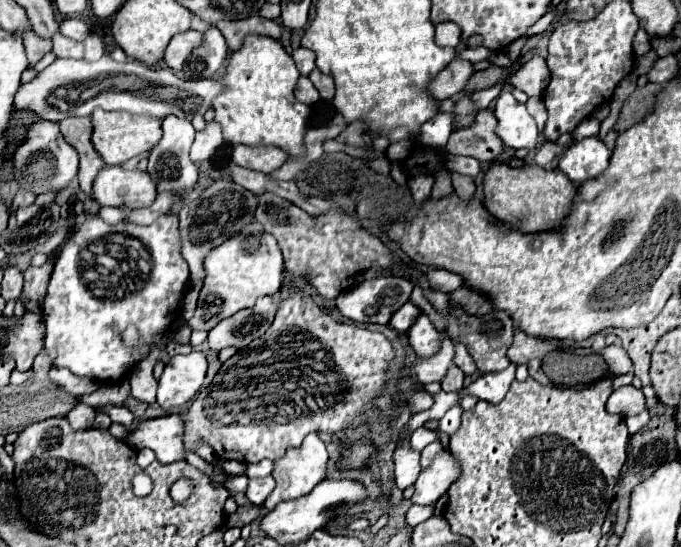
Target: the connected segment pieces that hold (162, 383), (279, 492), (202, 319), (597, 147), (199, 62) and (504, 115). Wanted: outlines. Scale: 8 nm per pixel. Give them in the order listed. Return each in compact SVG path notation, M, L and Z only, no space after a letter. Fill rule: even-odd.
M191 352L187 356L173 356L163 370L157 388L157 404L163 410L183 406L191 400L203 384L207 372L207 358L203 352Z
M315 432L309 434L299 448L293 448L293 450L289 450L283 458L275 460L273 478L275 478L275 482L277 482L277 486L275 486L275 490L267 496L267 500L263 502L265 510L271 512L271 510L273 510L277 504L281 504L281 502L295 500L295 498L301 498L301 496L309 494L309 492L315 488L315 484L319 484L321 480L325 480L325 476L327 476L327 462L329 462L329 454L327 454L327 450L325 450L323 440L321 440Z
M259 222L245 226L233 238L213 248L205 258L205 284L199 294L195 316L187 320L187 326L191 330L211 330L223 318L243 308L253 308L261 296L277 296L283 284L283 266L283 254L273 236L269 236Z
M585 138L573 142L559 160L559 170L567 174L575 184L583 184L603 174L609 166L609 150L599 138Z
M211 26L205 32L205 40L199 48L193 50L193 54L187 58L183 66L185 78L201 78L201 76L211 76L217 74L227 58L227 42L219 28Z
M501 92L495 102L495 116L499 120L497 134L505 142L505 146L511 146L515 150L523 148L527 152L537 148L539 128L533 120L533 116L527 112L527 106L517 102L511 92Z

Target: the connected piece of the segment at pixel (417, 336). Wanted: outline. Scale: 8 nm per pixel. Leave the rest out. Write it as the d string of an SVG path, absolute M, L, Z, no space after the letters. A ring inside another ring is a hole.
M421 314L417 322L409 328L409 344L419 358L429 358L437 354L437 350L441 348L441 340L443 334L437 332L427 314Z

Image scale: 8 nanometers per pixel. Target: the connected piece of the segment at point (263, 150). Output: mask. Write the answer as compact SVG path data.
M235 144L233 152L231 152L231 162L243 166L243 168L251 168L251 170L259 170L259 172L273 172L277 170L283 162L287 160L287 156L283 154L283 150L275 148L275 146L245 146L245 144Z

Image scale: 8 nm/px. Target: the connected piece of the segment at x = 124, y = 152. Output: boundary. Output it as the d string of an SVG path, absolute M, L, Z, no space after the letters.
M97 108L93 110L91 120L93 120L93 138L91 138L93 146L109 166L123 164L135 156L141 156L161 140L161 120L147 114L131 116L129 112L107 112L103 108Z

